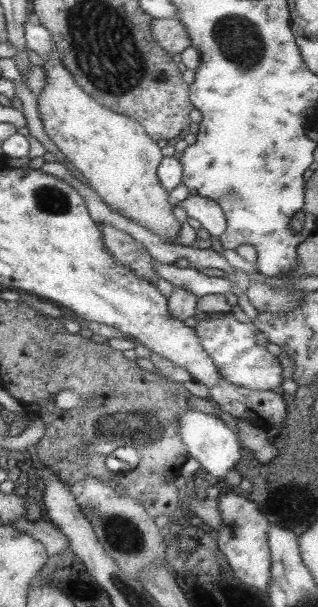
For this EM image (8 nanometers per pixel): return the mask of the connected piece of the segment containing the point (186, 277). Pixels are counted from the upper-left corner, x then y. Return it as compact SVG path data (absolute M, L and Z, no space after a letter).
M152 260L152 270L153 268L173 287L184 288L198 298L221 297L221 294L230 292L232 281L226 277L209 277L189 267L178 268L174 264L163 265Z

